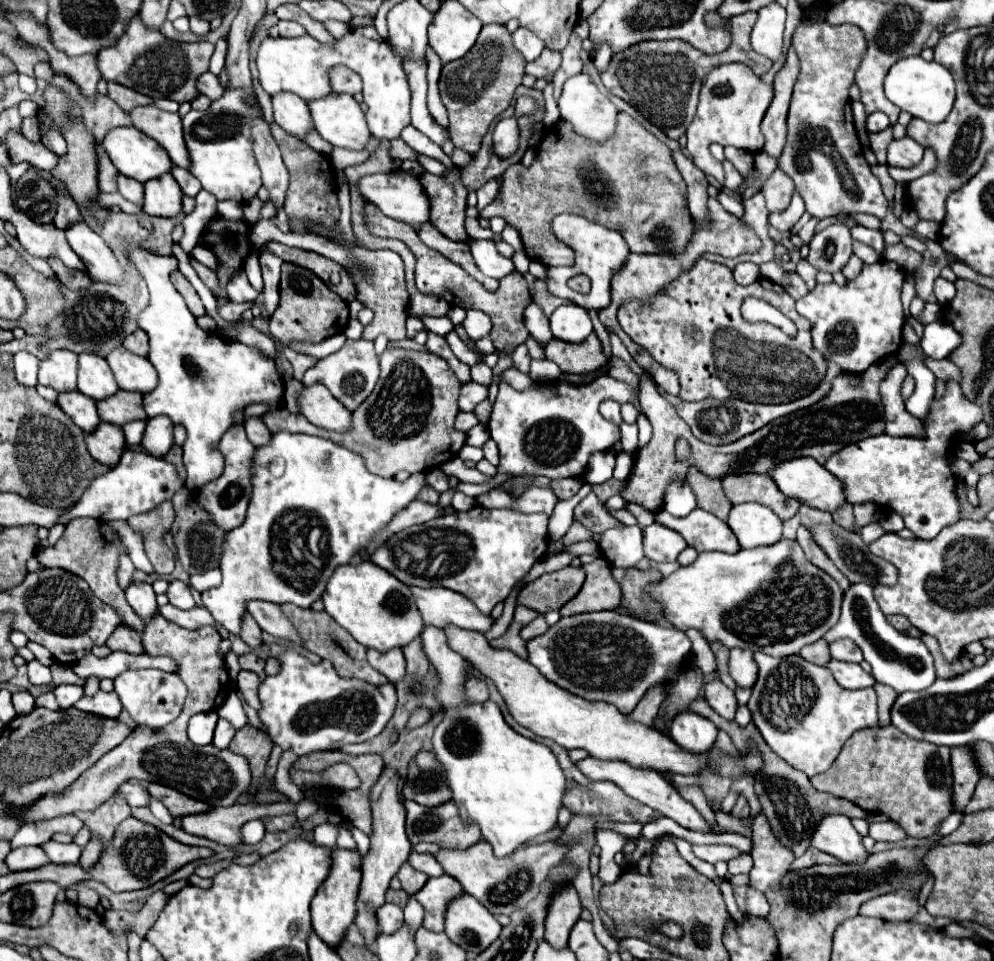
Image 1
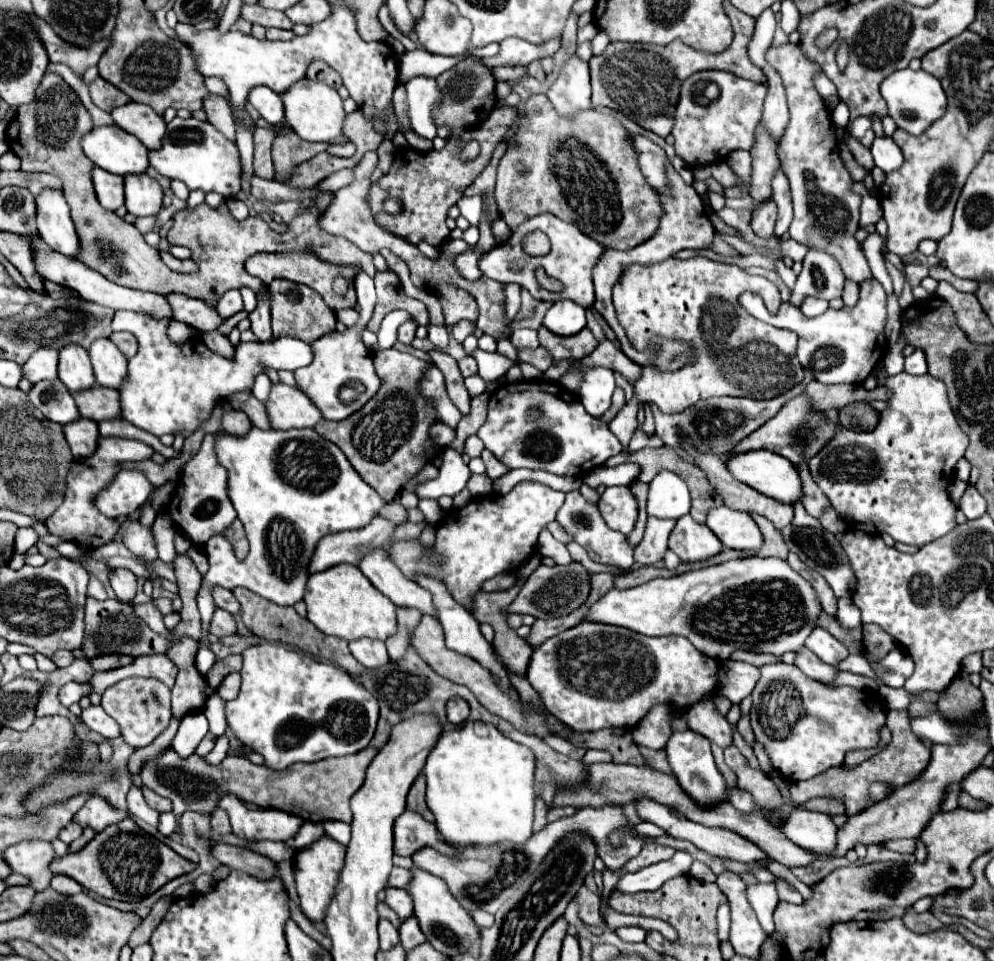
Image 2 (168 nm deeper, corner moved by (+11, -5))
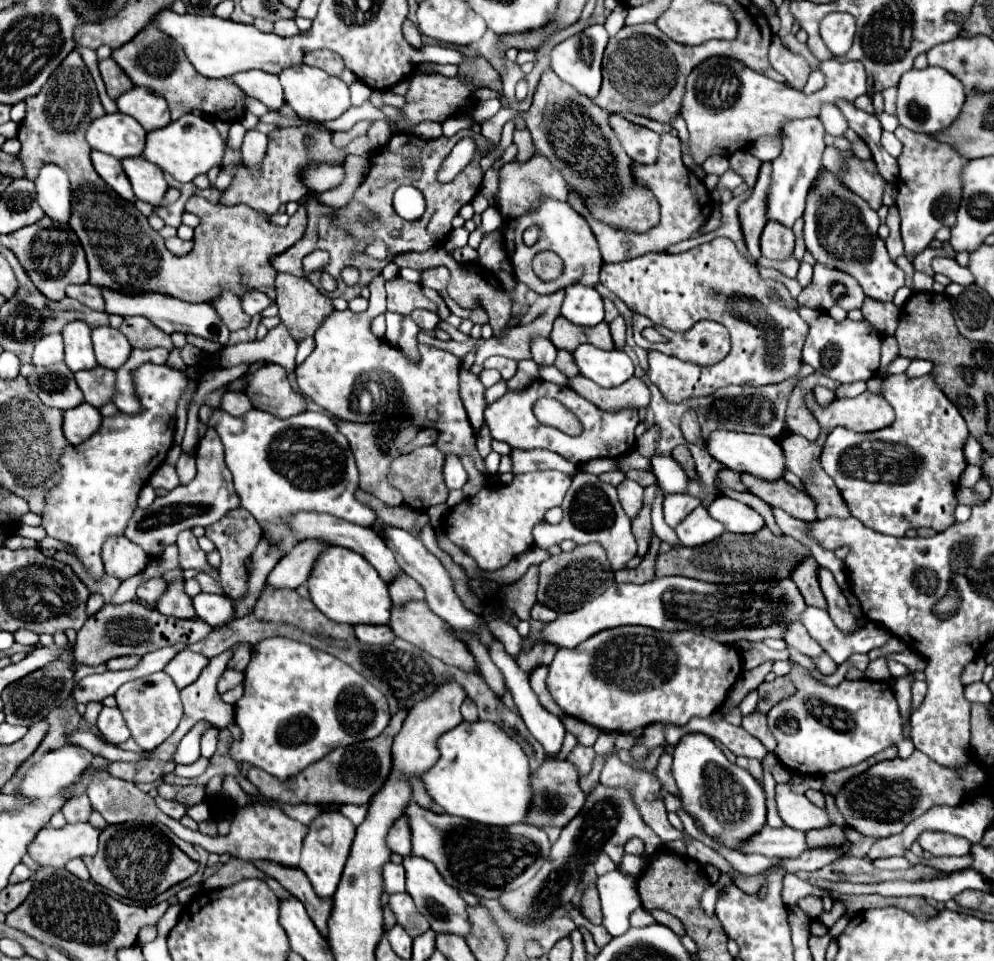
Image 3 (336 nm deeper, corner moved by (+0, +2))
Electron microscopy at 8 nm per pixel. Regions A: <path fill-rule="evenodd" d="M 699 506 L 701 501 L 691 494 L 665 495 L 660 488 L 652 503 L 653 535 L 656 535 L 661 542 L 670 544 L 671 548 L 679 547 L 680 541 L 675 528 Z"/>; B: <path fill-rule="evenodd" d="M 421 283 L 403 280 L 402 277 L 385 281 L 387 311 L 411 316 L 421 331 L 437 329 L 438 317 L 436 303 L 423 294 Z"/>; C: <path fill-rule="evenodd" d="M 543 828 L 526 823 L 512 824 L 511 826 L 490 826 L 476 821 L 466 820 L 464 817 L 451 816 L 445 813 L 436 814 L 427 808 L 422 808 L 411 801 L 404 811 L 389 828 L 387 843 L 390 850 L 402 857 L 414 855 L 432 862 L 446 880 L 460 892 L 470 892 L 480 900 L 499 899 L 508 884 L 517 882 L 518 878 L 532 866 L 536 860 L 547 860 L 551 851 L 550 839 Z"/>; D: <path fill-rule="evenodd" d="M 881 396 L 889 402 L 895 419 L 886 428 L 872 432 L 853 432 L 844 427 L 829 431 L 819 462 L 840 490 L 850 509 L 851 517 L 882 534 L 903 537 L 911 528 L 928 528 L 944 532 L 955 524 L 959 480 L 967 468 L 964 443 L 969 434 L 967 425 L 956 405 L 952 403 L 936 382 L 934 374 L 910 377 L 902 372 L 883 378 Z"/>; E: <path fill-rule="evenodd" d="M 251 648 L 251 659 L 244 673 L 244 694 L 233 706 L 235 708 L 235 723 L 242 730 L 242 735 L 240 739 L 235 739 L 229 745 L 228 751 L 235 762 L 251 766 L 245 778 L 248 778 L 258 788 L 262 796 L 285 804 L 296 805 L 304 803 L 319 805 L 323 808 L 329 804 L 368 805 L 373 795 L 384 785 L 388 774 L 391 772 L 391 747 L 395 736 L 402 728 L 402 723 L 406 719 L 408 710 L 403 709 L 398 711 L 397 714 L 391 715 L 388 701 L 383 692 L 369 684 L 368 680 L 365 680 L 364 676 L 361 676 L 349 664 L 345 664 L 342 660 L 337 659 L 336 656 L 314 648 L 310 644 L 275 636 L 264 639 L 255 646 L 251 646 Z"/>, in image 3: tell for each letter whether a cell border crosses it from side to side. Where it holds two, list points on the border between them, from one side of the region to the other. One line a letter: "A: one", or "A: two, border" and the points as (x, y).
A: two, border (665, 495), (662, 499), (663, 519), (674, 529)
B: two, border (436, 313), (428, 309), (416, 308), (409, 315)
C: two, border (404, 815), (408, 818), (408, 828), (411, 832), (411, 854)
D: one
E: two, border (391, 715), (387, 725), (376, 737), (335, 747), (285, 779), (255, 765), (251, 766)

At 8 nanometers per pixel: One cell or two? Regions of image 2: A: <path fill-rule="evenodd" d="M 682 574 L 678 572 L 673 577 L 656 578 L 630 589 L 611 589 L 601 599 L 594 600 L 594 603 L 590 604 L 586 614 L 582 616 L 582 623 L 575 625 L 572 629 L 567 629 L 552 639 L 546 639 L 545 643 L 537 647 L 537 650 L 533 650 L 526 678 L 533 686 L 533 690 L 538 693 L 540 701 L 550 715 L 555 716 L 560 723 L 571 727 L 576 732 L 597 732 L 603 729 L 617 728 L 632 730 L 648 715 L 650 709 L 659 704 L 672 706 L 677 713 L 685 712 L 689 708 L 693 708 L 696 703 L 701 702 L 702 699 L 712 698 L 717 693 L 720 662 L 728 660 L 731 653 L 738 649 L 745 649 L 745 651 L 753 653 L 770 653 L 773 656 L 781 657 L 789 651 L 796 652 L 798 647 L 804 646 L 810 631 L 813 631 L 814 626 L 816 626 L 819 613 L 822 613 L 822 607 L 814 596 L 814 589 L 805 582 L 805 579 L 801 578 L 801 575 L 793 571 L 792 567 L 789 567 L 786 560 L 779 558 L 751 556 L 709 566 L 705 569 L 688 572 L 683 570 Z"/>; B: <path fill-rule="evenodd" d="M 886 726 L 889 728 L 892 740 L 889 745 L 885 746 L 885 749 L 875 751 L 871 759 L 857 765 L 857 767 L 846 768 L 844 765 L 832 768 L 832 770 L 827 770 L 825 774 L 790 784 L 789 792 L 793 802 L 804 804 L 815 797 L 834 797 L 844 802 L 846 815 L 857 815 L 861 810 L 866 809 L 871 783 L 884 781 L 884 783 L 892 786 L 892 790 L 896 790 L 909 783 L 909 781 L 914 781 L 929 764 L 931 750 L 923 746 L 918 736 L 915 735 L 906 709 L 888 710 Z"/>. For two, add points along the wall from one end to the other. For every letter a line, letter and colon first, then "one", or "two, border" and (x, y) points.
A: two, border (582, 622), (622, 626), (649, 636), (678, 634), (684, 636), (702, 654), (719, 662)
B: one

